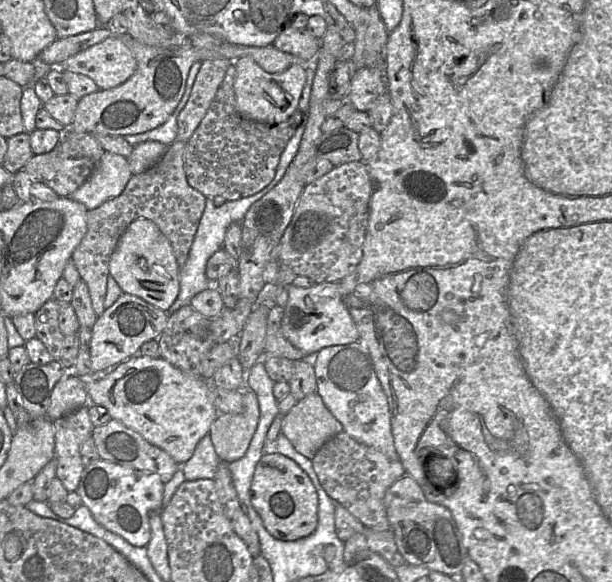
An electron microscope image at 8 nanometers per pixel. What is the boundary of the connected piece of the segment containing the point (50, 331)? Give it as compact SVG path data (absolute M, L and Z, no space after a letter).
M53 297L35 313L36 337L53 358L60 361L65 336L59 328L60 303Z

